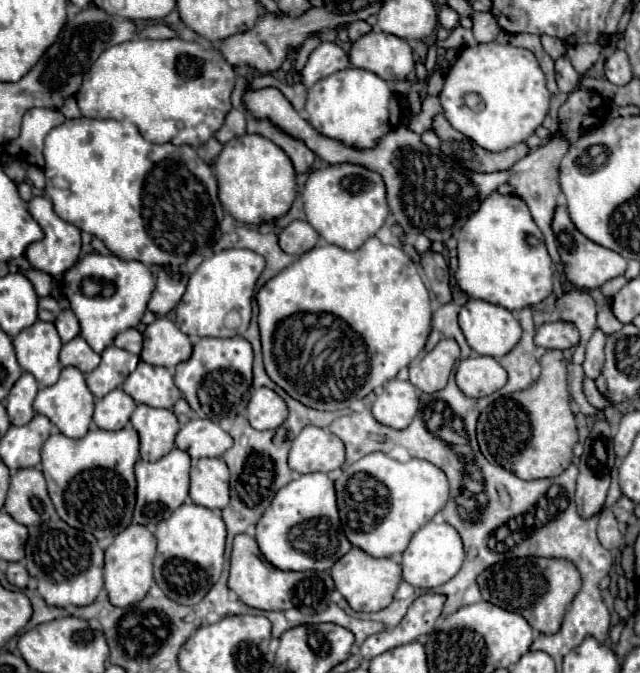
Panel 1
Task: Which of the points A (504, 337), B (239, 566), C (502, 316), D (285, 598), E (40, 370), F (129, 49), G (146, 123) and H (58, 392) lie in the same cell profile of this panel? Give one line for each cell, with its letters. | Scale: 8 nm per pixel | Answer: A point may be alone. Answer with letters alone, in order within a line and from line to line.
A C
B D
E
F G
H

